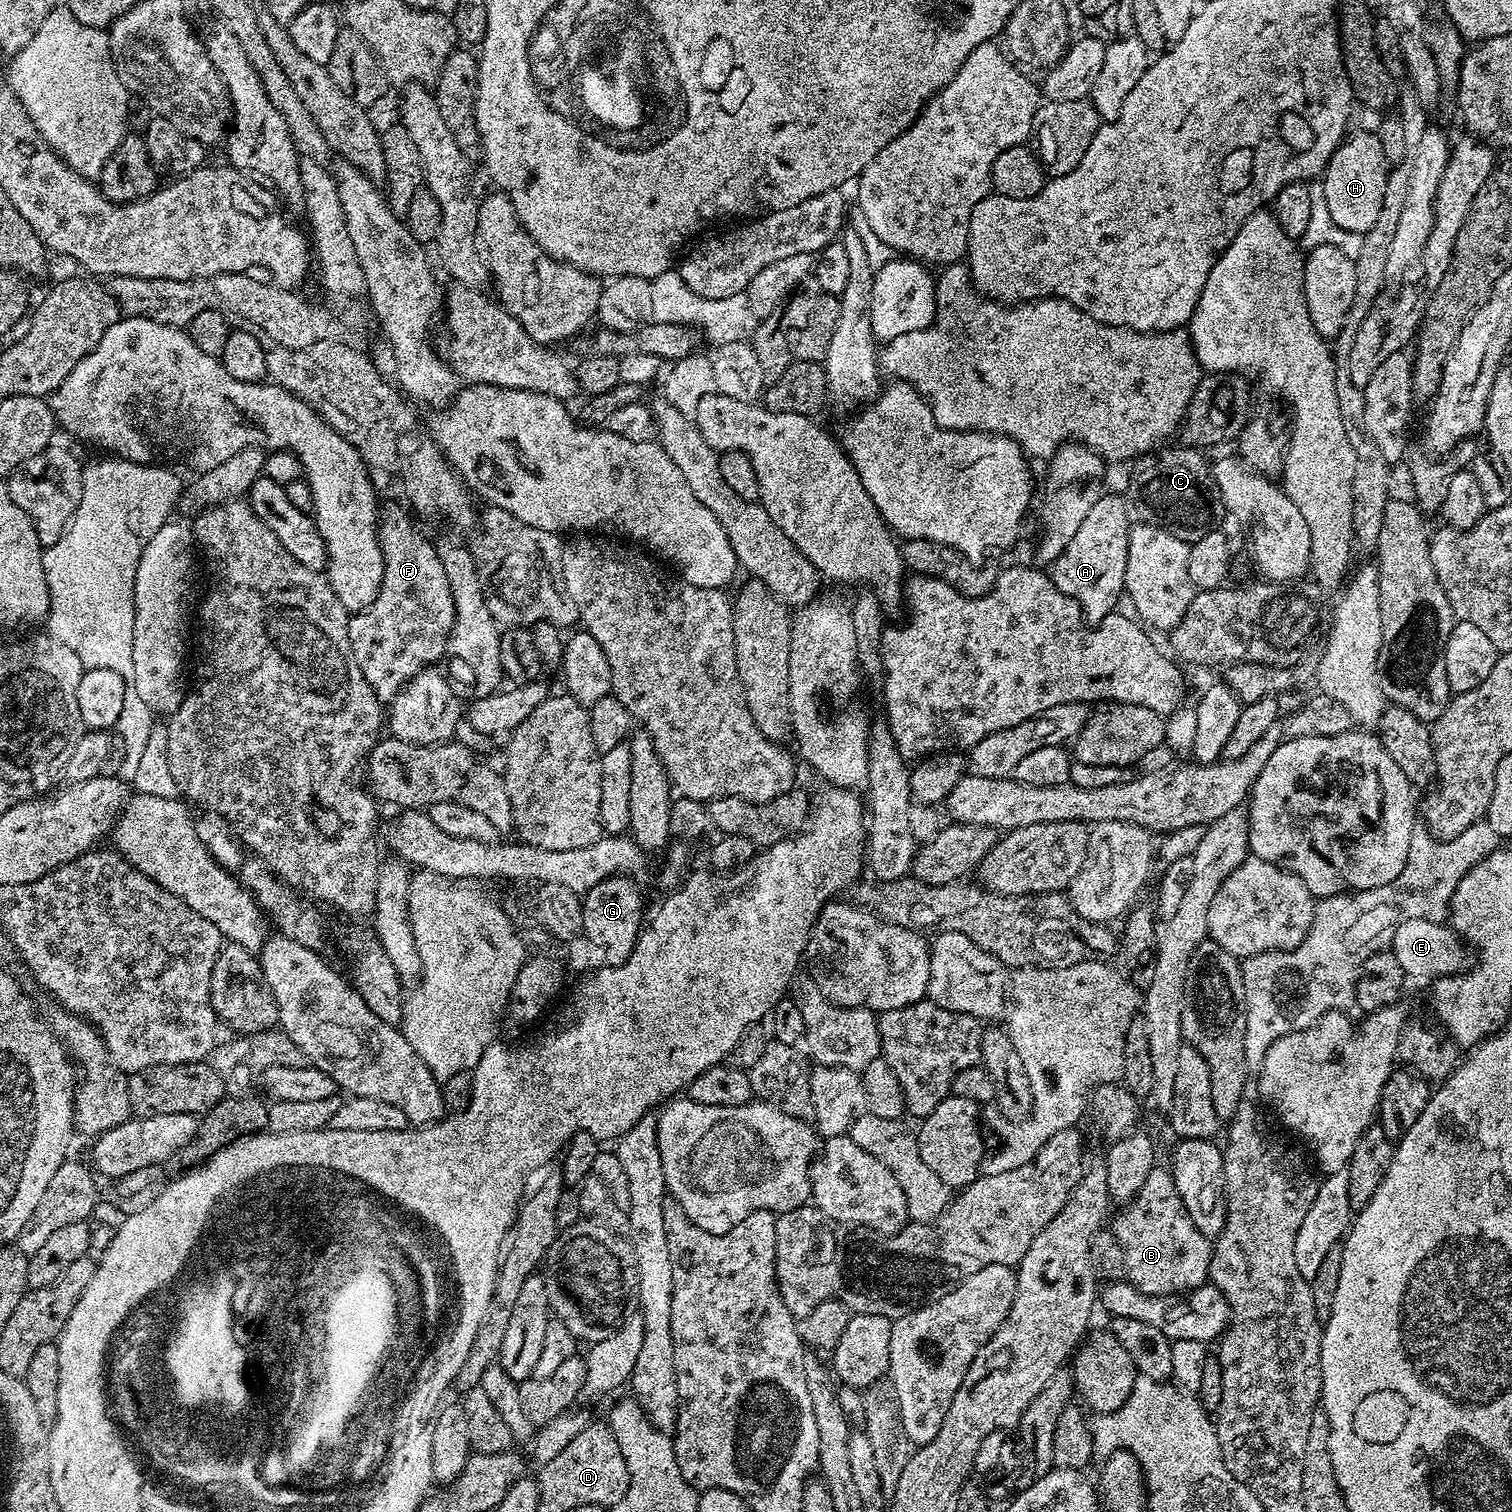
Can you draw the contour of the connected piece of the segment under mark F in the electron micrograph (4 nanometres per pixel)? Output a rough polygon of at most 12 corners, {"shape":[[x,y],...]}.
{"shape":[[409,509],[378,520],[384,573],[348,617],[380,702],[445,655],[456,617]]}

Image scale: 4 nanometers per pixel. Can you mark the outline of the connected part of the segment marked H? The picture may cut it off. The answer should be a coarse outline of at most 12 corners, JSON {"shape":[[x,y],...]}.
{"shape":[[1375,131],[1354,132],[1322,173],[1330,218],[1368,233],[1390,165]]}

